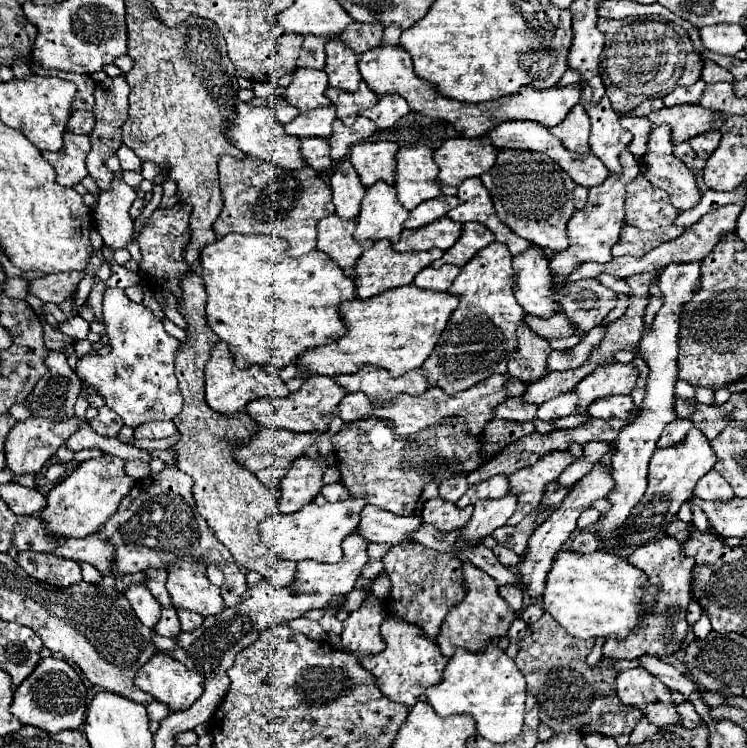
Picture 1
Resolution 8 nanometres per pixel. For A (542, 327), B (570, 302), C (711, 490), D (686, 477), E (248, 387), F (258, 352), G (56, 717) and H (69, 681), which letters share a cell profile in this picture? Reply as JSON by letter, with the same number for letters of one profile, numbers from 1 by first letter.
{"A":1,"B":2,"C":3,"D":4,"E":5,"F":6,"G":7,"H":7}

